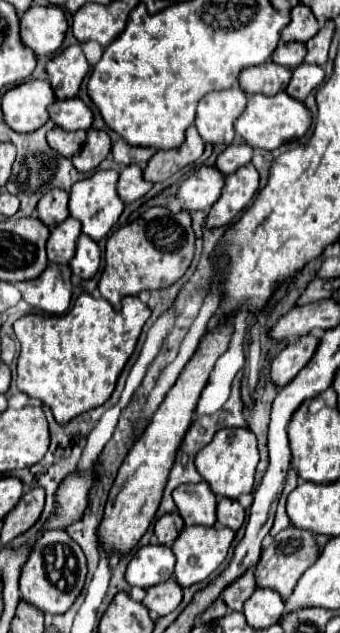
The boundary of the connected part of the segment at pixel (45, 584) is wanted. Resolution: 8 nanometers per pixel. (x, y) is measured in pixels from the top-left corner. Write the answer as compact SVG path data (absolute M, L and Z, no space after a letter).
M46 530L32 544L32 552L20 570L22 600L46 614L64 614L80 594L86 578L86 556L66 530Z

